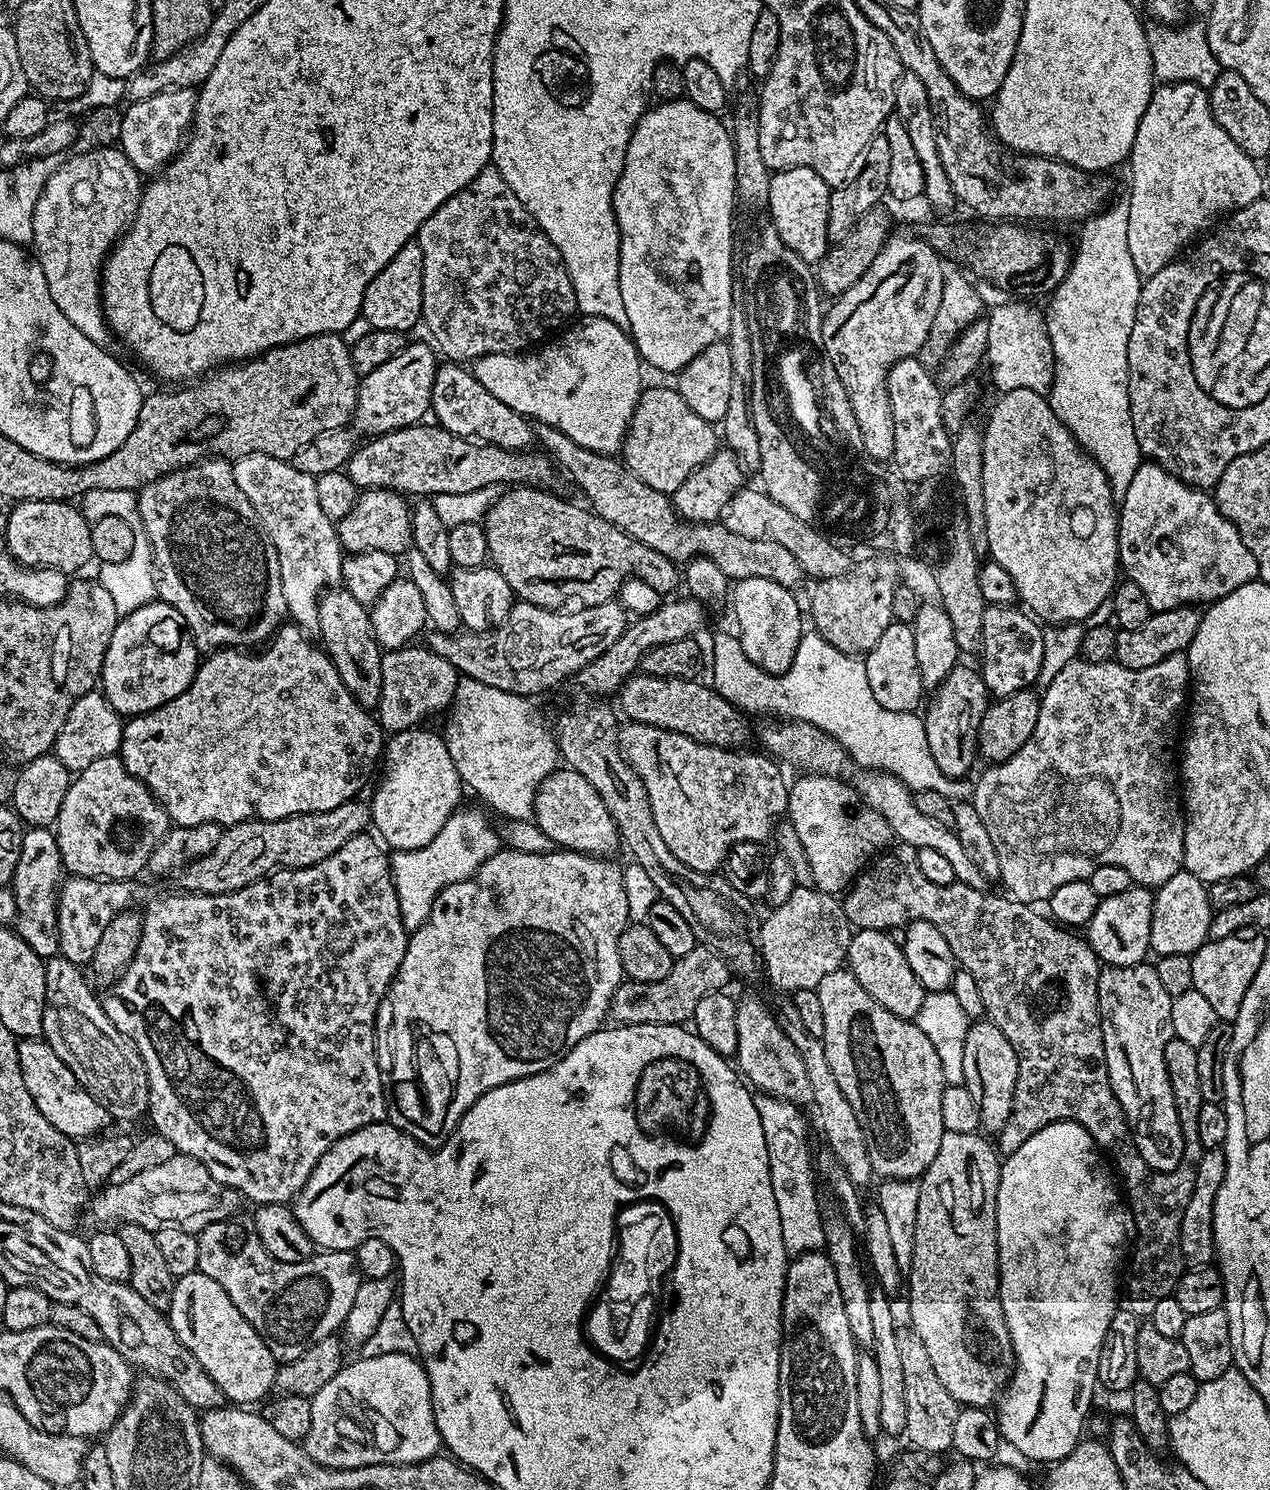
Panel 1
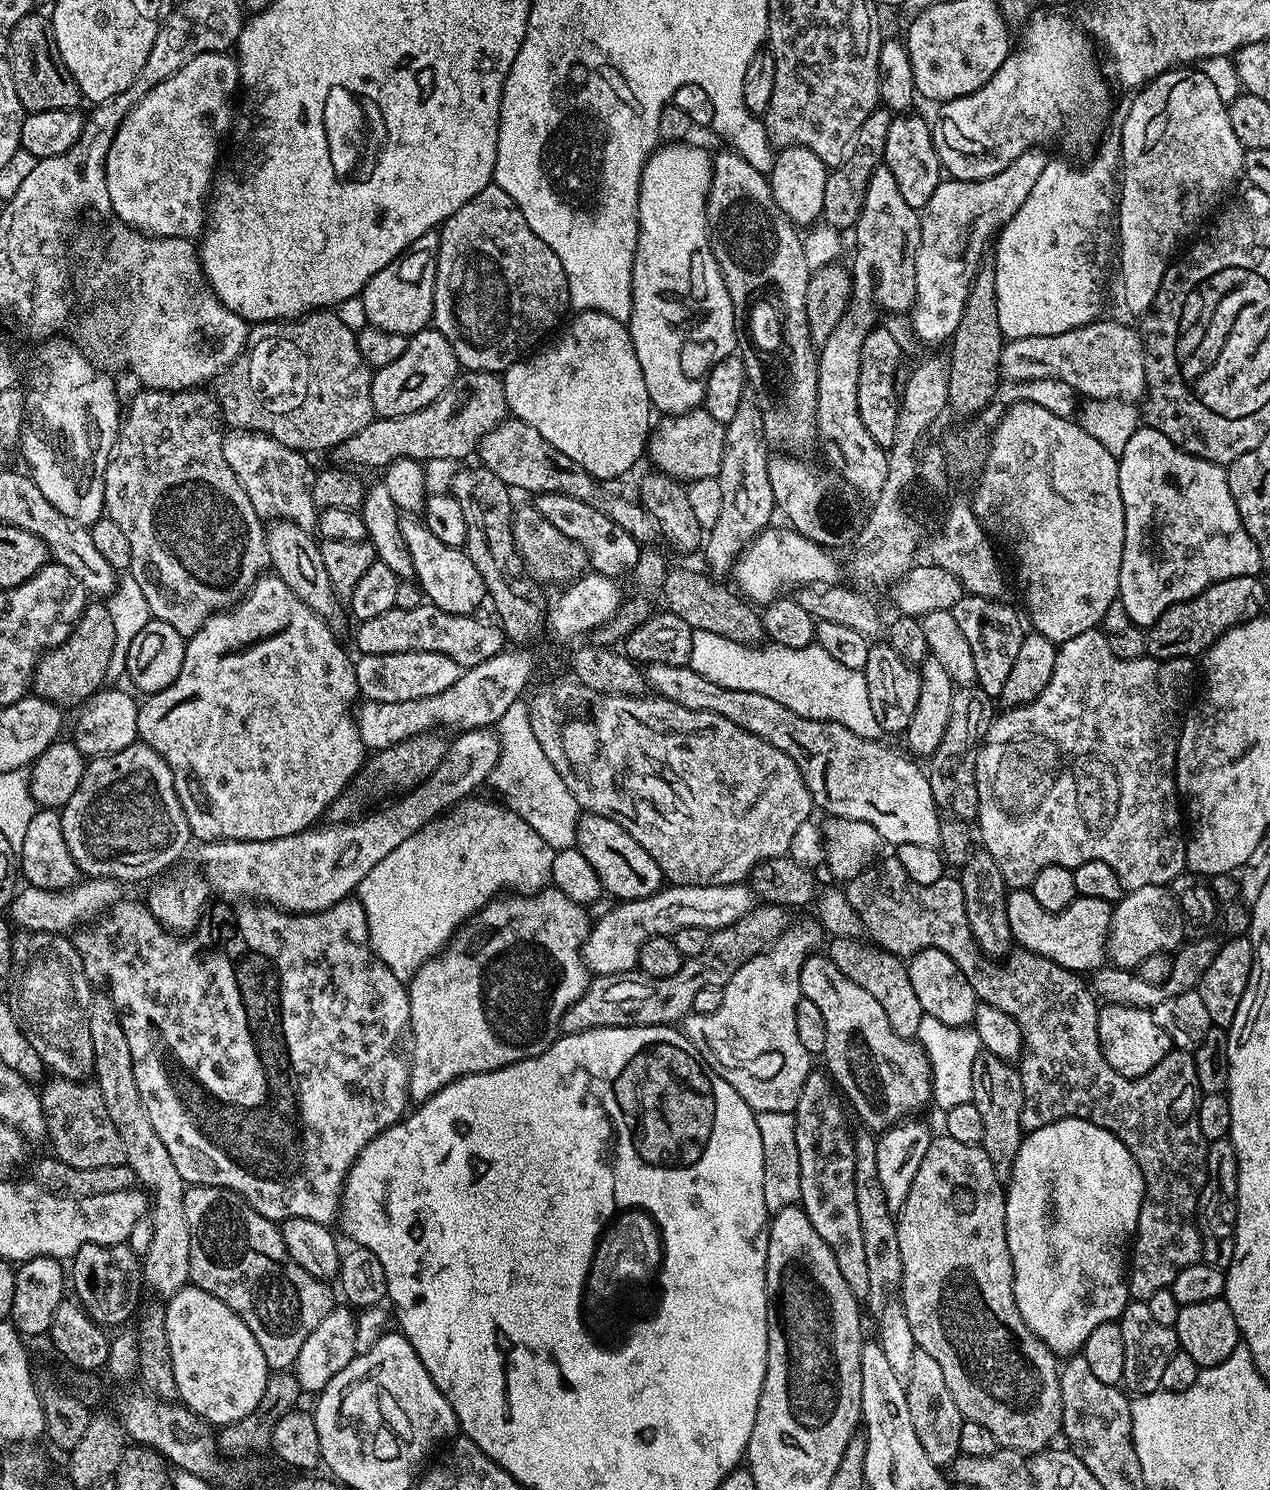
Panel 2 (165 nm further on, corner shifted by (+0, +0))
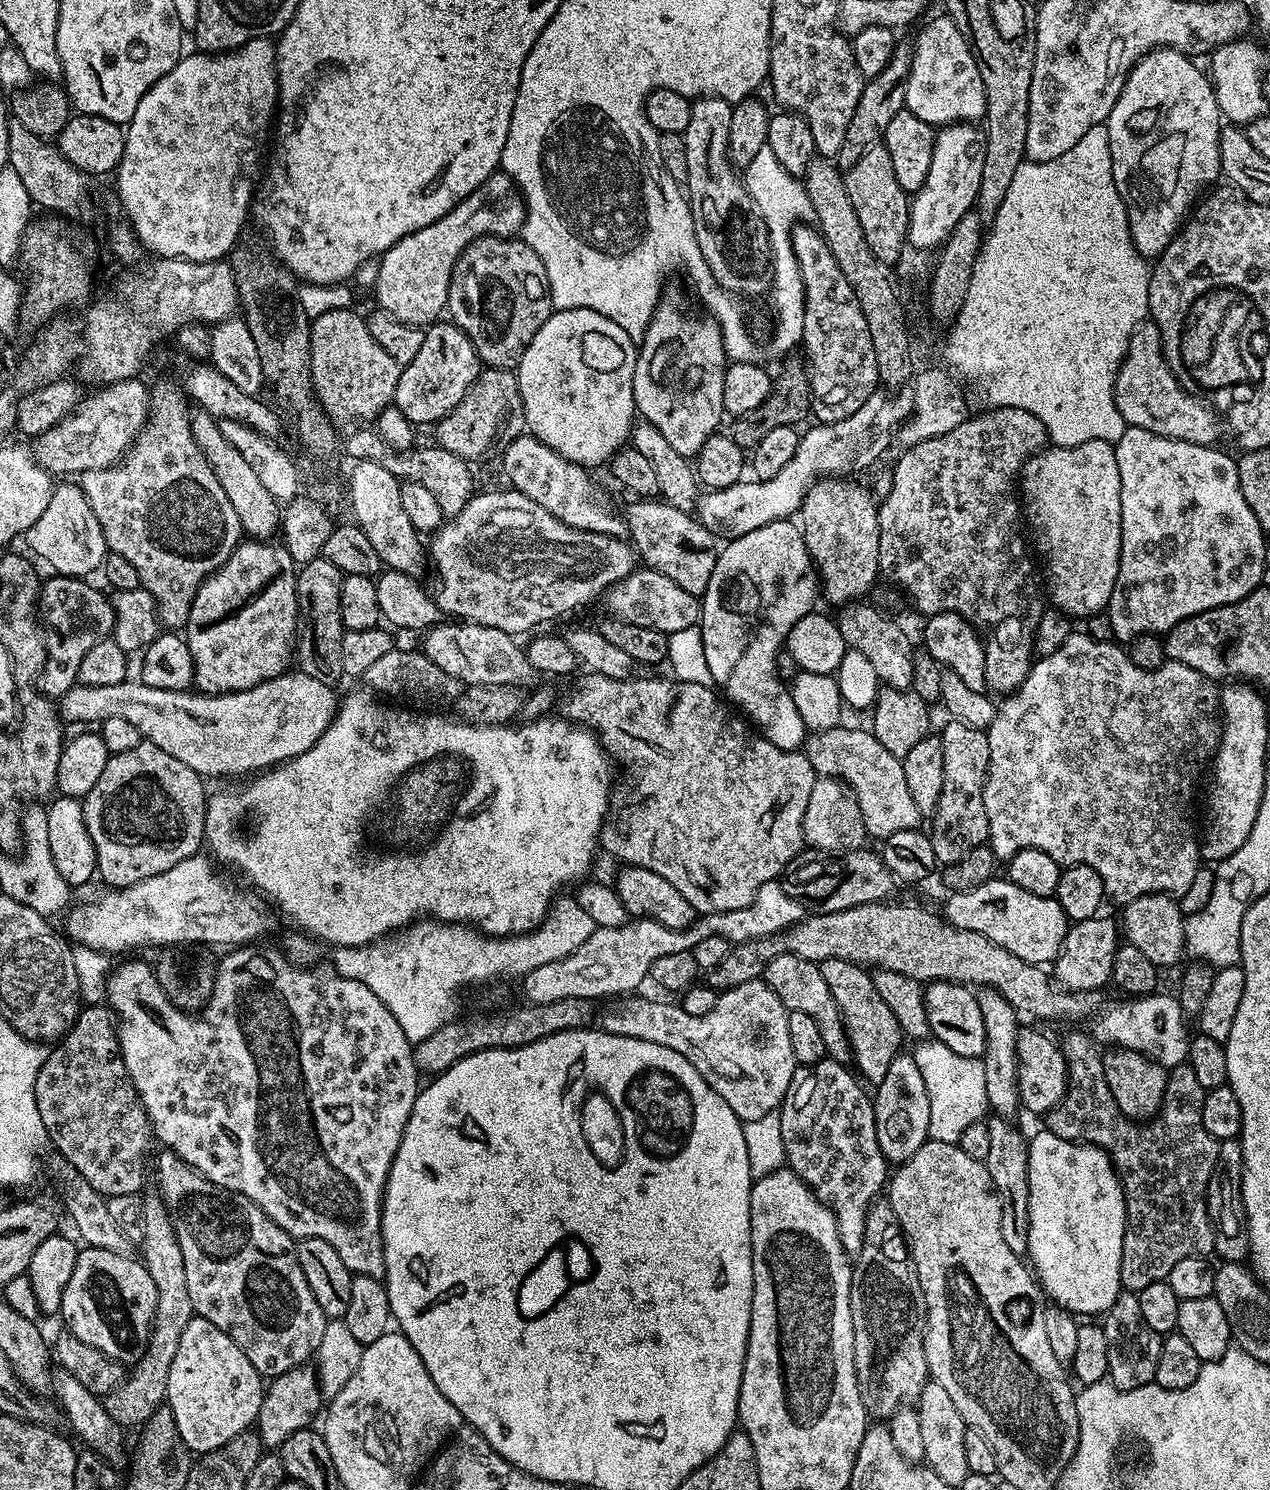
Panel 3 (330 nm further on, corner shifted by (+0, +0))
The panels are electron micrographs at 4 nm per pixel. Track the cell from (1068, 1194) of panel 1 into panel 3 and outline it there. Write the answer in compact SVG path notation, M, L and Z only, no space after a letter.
M1041 1130L1036 1137L1028 1140L1028 1209L1030 1238L1026 1256L1034 1269L1041 1293L1055 1307L1064 1308L1080 1318L1096 1318L1108 1312L1122 1291L1122 1238L1126 1234L1124 1187L1112 1165L1111 1156L1091 1142L1067 1140Z

